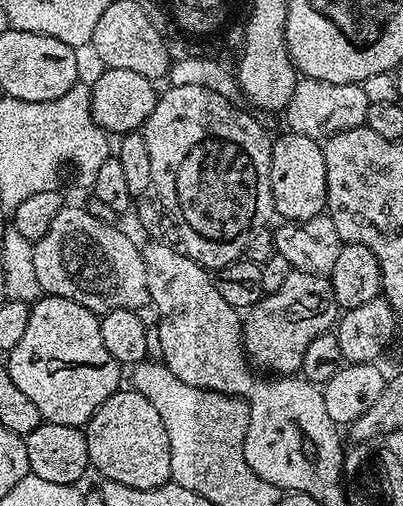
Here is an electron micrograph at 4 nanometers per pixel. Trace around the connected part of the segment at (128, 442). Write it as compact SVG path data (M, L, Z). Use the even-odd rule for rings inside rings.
M118 390L88 419L84 437L88 447L88 463L101 472L104 480L122 482L138 490L150 490L172 479L170 470L170 438L164 419L150 402L135 390Z

